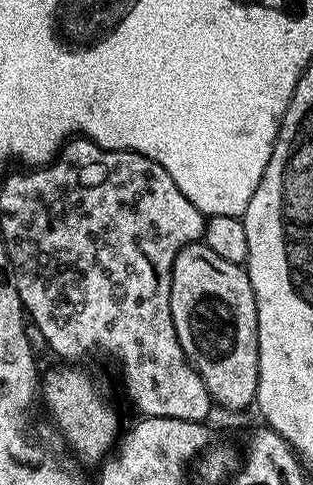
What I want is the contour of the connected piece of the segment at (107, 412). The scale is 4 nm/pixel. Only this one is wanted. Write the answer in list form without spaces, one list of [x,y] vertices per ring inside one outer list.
[[[69,363],[62,364],[60,367],[62,369],[53,369],[46,377],[44,374],[43,384],[39,389],[44,408],[46,405],[50,415],[57,420],[56,428],[64,444],[72,452],[73,449],[77,452],[75,457],[78,462],[104,462],[105,458],[110,456],[114,446],[118,444],[117,428],[120,427],[121,421],[117,418],[116,411],[101,398],[96,383],[81,370],[81,367],[74,367]]]

